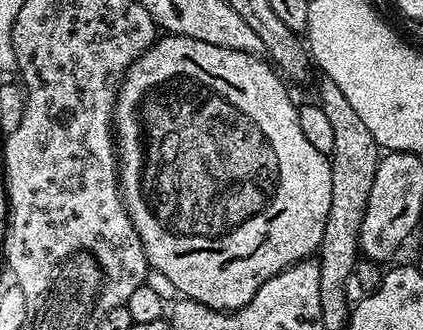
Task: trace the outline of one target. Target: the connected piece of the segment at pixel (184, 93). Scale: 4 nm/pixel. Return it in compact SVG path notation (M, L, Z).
M169 34L159 35L151 48L146 52L141 52L134 59L133 66L128 69L125 76L122 77L121 84L118 86L118 94L114 101L113 126L116 151L118 153L118 186L122 193L124 206L132 218L132 226L136 226L136 234L140 234L140 242L144 246L146 263L153 271L154 268L158 271L157 275L159 277L168 278L173 283L176 292L185 297L185 299L200 302L217 312L234 312L248 302L252 302L252 294L256 294L256 290L260 290L260 286L264 286L264 282L268 282L268 278L272 278L275 272L283 272L288 266L292 266L300 260L311 259L317 253L320 242L324 238L324 222L328 222L328 205L332 202L332 172L330 171L329 163L324 162L324 153L316 150L307 142L304 134L298 132L298 108L296 104L290 101L290 96L286 93L285 86L287 87L283 77L261 55L241 52L240 50L224 49L222 46L212 46L211 43L197 41L195 38Z

